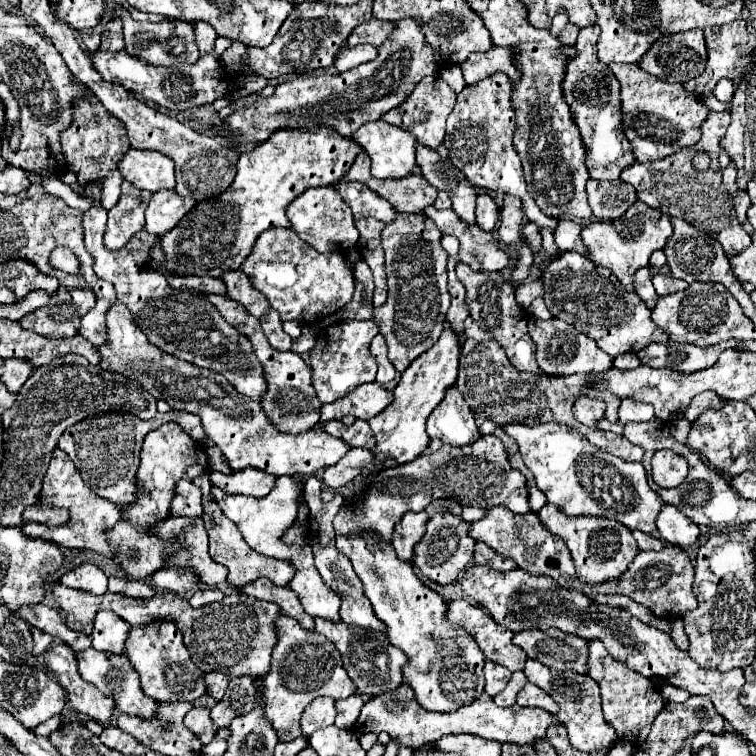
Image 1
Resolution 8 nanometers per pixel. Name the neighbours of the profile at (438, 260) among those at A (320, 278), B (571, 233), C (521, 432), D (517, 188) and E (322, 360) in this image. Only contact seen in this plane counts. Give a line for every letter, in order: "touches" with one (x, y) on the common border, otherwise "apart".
A: apart
B: apart
C: apart
D: apart
E: touches (377, 325)

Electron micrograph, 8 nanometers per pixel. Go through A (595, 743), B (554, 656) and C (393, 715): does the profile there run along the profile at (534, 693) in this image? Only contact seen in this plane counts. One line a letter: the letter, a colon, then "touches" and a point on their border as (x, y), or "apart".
A: touches (548, 695)
B: apart
C: touches (536, 707)

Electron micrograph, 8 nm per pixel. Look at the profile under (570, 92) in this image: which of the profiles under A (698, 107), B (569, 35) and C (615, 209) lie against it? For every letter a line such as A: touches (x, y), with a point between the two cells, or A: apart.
A: touches (621, 112)
B: touches (576, 37)
C: touches (604, 179)

